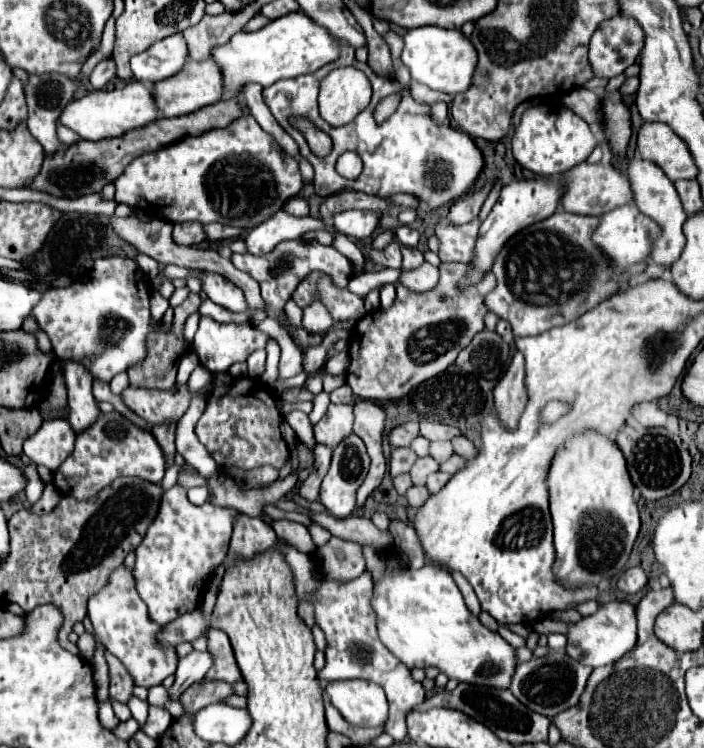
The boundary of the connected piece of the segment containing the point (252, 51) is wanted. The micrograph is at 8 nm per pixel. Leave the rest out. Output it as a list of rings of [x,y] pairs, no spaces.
[[[302,10],[272,20],[256,32],[238,32],[224,46],[214,48],[212,52],[212,58],[222,68],[224,86],[234,92],[238,92],[244,84],[250,82],[256,82],[266,88],[284,78],[316,72],[324,64],[338,60],[338,56],[340,40],[334,38],[334,34],[330,34],[326,28],[316,24]]]

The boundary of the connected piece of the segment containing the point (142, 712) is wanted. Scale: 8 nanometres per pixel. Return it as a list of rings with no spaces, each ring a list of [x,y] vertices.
[[[132,696],[130,702],[128,702],[128,707],[131,711],[132,717],[135,718],[142,729],[148,716],[149,703],[148,701],[143,701],[135,696]]]

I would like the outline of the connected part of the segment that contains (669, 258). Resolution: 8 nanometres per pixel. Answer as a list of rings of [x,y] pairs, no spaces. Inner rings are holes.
[[[632,156],[628,162],[628,176],[634,188],[634,204],[640,208],[642,214],[650,216],[656,224],[662,226],[662,236],[654,242],[654,250],[652,250],[652,260],[660,266],[664,266],[666,270],[670,270],[670,266],[678,260],[682,248],[684,248],[684,234],[682,234],[682,224],[686,220],[686,214],[682,210],[678,192],[674,188],[674,184],[670,182],[670,178],[650,160],[642,160],[640,156]]]

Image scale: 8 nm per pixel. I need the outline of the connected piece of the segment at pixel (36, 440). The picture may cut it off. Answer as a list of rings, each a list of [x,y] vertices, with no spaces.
[[[46,420],[34,436],[24,442],[24,454],[34,464],[44,464],[52,472],[70,456],[76,432],[68,420]]]

